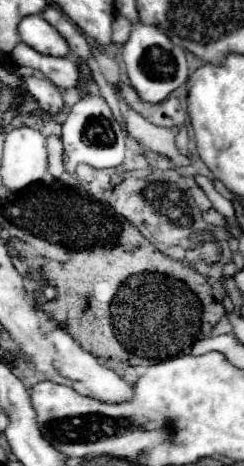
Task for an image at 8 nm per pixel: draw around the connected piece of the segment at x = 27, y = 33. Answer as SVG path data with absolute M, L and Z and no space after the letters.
M42 16L22 18L18 24L18 36L24 44L34 48L36 52L42 52L48 56L60 56L60 58L66 58L72 54L62 34L54 26L50 26Z

